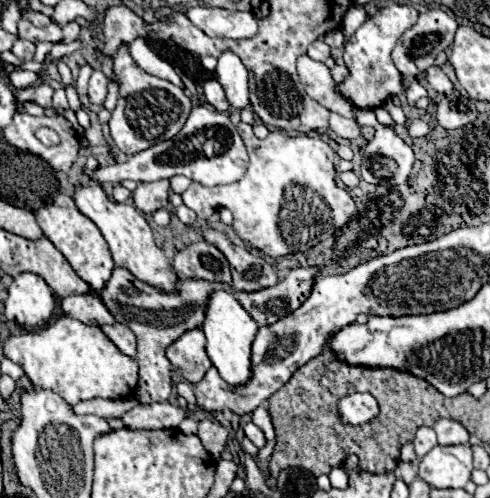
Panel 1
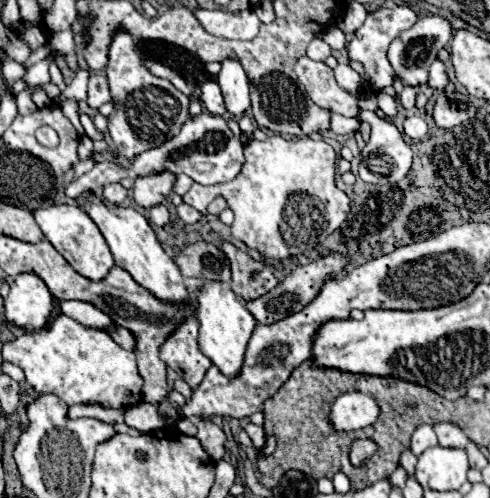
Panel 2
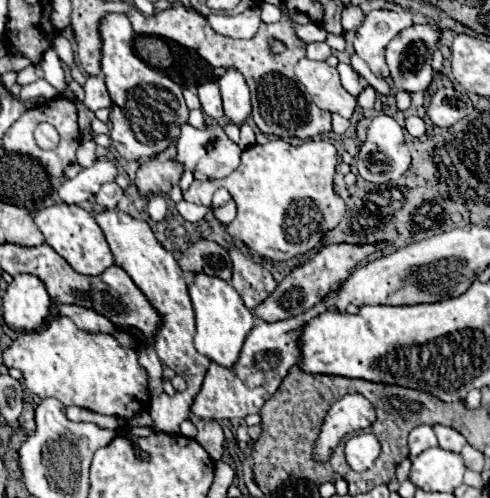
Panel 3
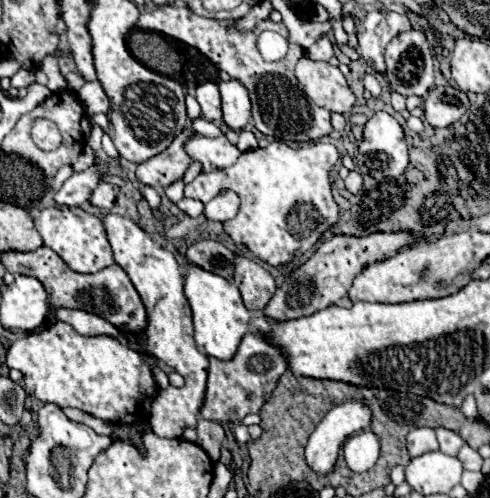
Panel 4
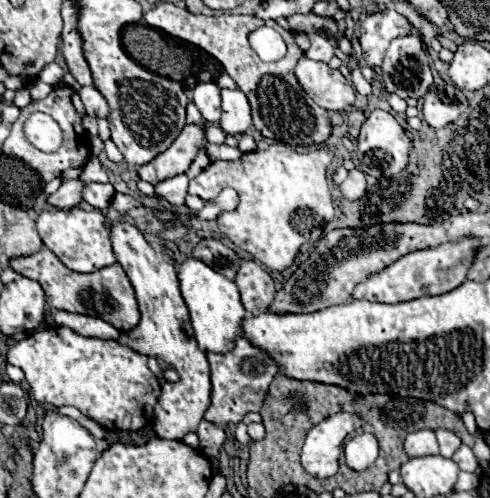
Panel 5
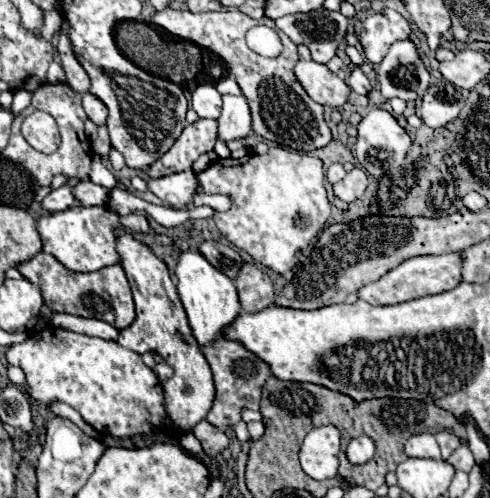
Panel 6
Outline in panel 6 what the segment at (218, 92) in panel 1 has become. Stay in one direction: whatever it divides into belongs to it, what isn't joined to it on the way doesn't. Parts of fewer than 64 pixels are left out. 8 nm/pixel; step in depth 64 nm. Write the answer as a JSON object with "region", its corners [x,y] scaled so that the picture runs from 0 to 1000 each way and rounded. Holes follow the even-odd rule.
{"region":[[[412,169],[392,185],[392,217],[408,237],[445,237],[453,221],[453,193],[433,169]]]}

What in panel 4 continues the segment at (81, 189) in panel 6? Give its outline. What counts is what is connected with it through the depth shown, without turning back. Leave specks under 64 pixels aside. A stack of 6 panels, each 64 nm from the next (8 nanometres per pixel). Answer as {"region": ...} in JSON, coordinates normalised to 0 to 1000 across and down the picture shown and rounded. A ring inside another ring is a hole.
{"region":[[[204,365],[188,390],[184,390],[184,406],[200,418],[216,418],[224,422],[237,406],[237,394],[241,394],[241,373],[237,369],[224,369],[224,365]]]}

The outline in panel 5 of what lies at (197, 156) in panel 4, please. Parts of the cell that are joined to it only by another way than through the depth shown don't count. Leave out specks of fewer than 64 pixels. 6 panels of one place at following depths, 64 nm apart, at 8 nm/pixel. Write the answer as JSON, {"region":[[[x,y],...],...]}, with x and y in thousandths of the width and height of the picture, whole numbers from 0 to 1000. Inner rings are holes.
{"region":[[[420,289],[420,305],[429,309],[433,321],[486,321],[494,305],[486,297],[469,297],[461,289],[441,293],[441,289]]]}

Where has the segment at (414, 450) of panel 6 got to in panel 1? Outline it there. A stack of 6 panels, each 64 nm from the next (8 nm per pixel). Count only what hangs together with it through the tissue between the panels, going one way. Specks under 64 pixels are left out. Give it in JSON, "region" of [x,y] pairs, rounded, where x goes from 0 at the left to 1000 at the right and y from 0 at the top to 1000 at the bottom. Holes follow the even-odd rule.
{"region":[[[857,855],[841,892],[845,892],[845,904],[849,904],[853,920],[861,920],[873,904],[882,904],[894,892],[890,888],[890,867],[882,859],[873,859],[873,855]]]}

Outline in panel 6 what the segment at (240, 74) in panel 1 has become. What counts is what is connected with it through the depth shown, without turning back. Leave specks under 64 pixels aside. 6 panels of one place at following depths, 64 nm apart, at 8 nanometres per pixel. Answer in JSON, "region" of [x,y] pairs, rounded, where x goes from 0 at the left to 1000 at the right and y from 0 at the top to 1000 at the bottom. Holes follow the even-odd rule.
{"region":[[[453,193],[457,213],[445,237],[445,277],[465,289],[469,281],[494,281],[510,269],[510,217],[498,193]]]}

